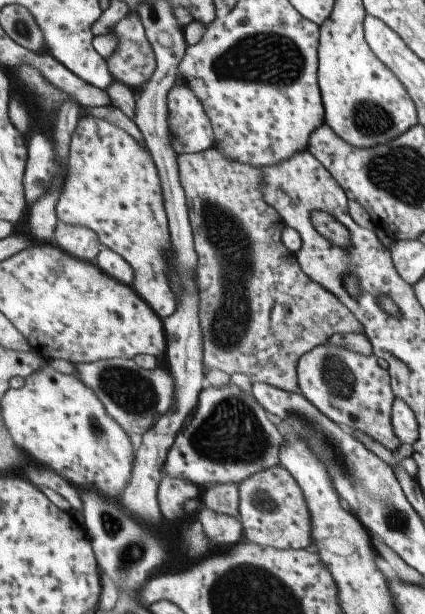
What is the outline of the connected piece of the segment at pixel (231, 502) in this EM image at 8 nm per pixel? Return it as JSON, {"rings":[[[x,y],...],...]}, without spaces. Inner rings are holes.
{"rings":[[[226,483],[208,486],[201,501],[208,508],[212,508],[213,511],[241,519],[238,484]]]}

